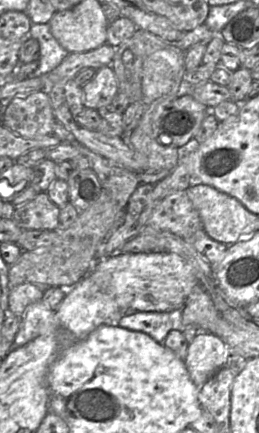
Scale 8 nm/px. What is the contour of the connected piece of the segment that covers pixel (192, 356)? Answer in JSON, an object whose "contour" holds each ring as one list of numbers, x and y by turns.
{"contour":[[198,332,189,344,184,362,199,391,220,368,225,367,228,350,229,347,220,337,208,332]]}

